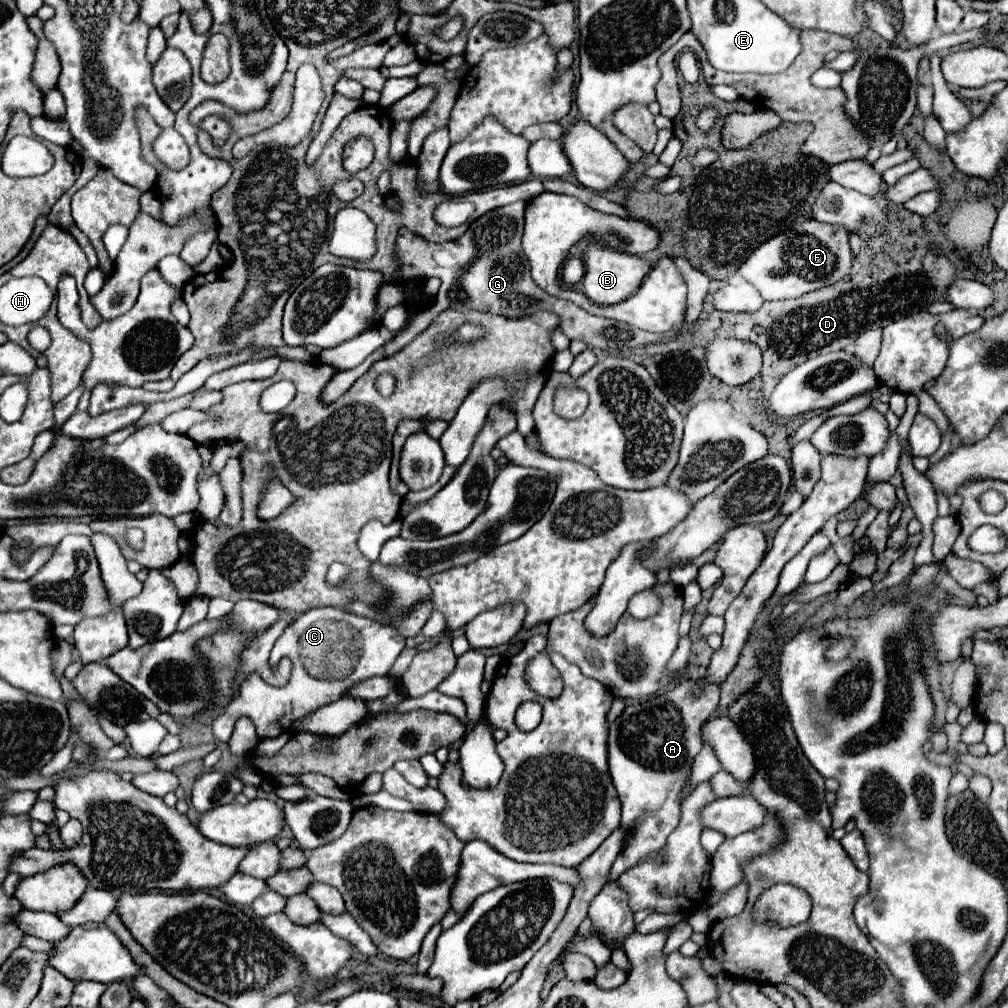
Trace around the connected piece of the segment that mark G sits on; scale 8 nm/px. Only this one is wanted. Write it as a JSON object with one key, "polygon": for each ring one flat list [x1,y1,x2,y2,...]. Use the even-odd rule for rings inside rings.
{"polygon":[[513,202,503,208,489,210,481,218,477,218,461,238,445,244,433,244,423,240,421,236,415,236,407,228,399,228,397,234,397,262,401,262,401,270,393,274,397,282,411,280,411,278,429,278,437,276,441,278,439,298,435,298,435,304,431,304,423,314,419,314,405,332,401,332,397,338,387,342,385,346,377,348,365,362,367,368,375,364,381,358,389,358,397,354,397,350,403,350,409,342,413,342,421,332,429,328,433,318,443,312,445,308,459,308,459,310,489,310,493,314,509,316,509,318,521,318,525,314,533,314,537,310,547,310,557,314,559,328,569,340,581,340,589,342,593,334,601,334,601,322,593,322,593,316,579,308,577,304,553,298,541,290,531,274,529,274,529,262,521,250,521,236,523,236,523,210,525,202]]}

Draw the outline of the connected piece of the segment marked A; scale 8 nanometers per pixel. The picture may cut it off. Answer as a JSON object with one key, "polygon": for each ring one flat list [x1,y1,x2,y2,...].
{"polygon":[[681,680,677,688,653,696,655,700,645,700,647,704,631,704,623,710,623,714,611,722,609,726,609,740,607,740,607,752,609,752,609,774,613,778,613,784,617,788,619,800,621,800,621,826,629,828,629,836,625,842,625,848,621,856,615,860,615,864,609,870,607,882,617,880,625,870,637,866,639,862,651,860,655,864,663,862,663,846,669,838,669,834,677,828,679,822,679,804,681,804,681,790,685,786,685,780,691,772,693,758,701,752,701,726,703,722,715,712,719,702,719,688,711,686,701,696,693,698,691,688,695,682]]}

